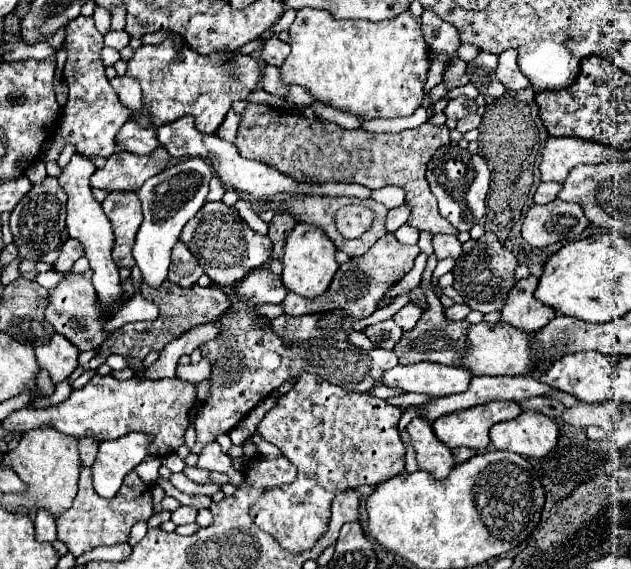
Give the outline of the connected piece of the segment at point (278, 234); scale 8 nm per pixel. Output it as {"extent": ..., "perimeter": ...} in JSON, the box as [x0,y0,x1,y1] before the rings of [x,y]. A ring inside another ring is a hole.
{"extent":[267,214,295,258],"perimeter":[[[275,214],[273,216],[273,220],[269,222],[269,234],[267,234],[271,238],[271,242],[273,242],[271,258],[281,258],[285,238],[289,236],[293,226],[295,226],[295,220],[291,216],[285,216],[285,214]]]}

